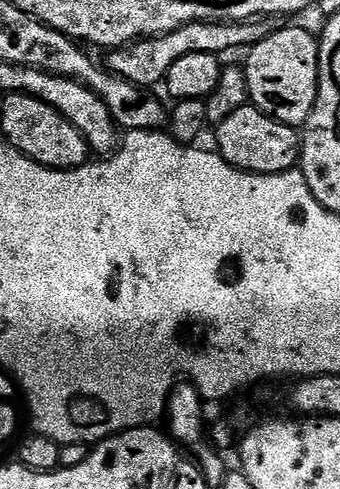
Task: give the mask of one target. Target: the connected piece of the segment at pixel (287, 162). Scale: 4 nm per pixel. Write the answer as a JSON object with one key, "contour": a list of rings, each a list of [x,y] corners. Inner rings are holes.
{"contour":[[[251,103],[244,104],[230,118],[215,125],[216,144],[219,155],[240,172],[253,172],[259,176],[273,176],[279,172],[290,172],[297,167],[302,136],[291,124],[283,124],[270,118]]]}

